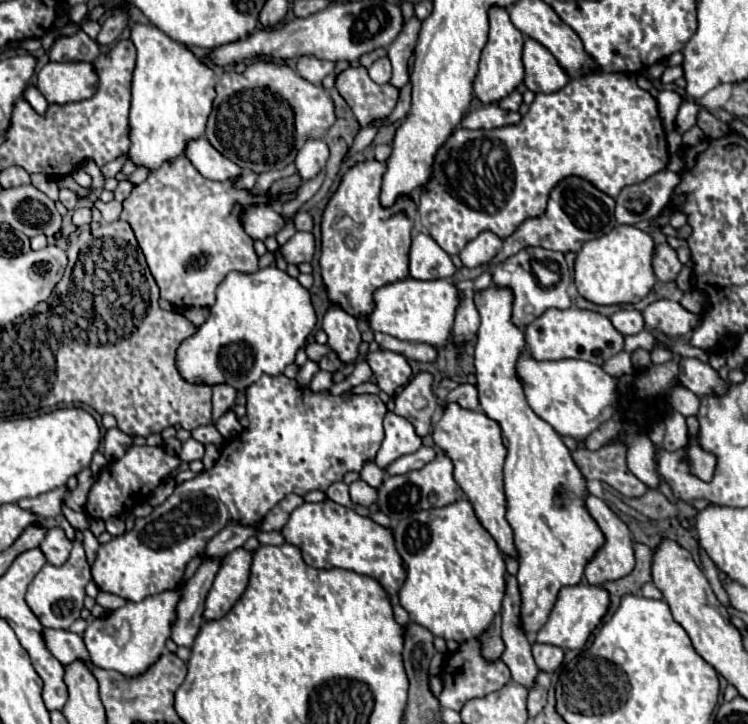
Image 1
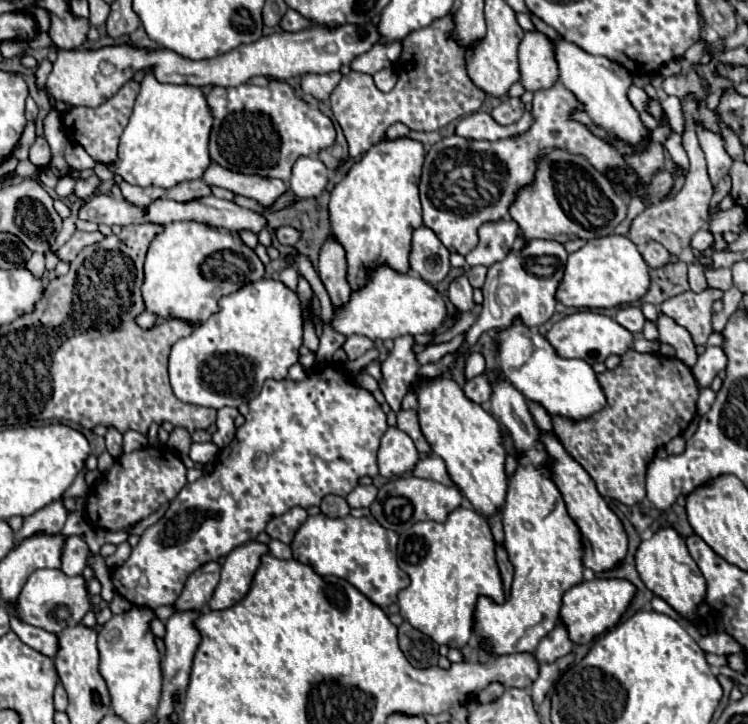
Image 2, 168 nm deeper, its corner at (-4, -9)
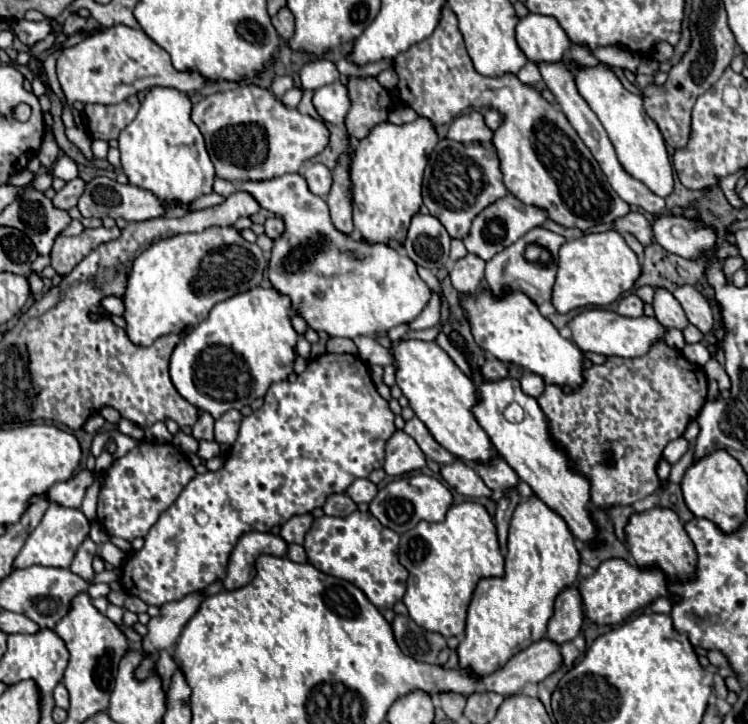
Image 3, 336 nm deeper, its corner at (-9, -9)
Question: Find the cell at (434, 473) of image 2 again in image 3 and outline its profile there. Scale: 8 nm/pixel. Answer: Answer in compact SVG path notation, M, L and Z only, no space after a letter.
M455 461L451 465L441 467L443 479L465 497L491 497L491 489L483 483L483 479L475 473L475 469L463 461Z

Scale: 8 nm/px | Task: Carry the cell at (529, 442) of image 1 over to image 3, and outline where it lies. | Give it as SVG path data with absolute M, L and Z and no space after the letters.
M529 497L521 501L513 513L507 537L507 555L505 555L505 573L503 577L481 579L473 593L471 605L467 609L467 623L465 623L465 639L457 645L459 667L469 669L473 677L483 677L507 663L511 655L527 649L531 643L539 641L547 633L547 621L553 615L553 601L565 589L571 587L579 577L579 551L573 543L573 535L567 523L551 511L539 497Z

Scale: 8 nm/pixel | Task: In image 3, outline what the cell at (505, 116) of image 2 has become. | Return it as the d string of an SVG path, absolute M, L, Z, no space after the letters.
M487 109L487 111L483 113L483 119L485 119L485 123L487 123L487 127L489 127L491 131L497 131L497 127L499 127L501 121L503 121L501 113L495 111L495 109Z

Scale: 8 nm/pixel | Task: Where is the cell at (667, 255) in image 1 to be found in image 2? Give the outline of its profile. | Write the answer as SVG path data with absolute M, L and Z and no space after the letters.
M648 243L646 247L642 247L642 255L652 269L680 261L680 255L670 255L670 251L666 251L666 247L662 247L660 243Z

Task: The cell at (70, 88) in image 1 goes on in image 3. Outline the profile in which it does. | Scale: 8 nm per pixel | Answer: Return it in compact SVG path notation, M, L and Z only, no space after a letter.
M115 25L83 39L81 43L61 51L57 59L57 77L69 103L101 103L113 105L153 87L171 87L183 93L197 91L207 81L197 73L181 73L171 65L171 57L141 29Z

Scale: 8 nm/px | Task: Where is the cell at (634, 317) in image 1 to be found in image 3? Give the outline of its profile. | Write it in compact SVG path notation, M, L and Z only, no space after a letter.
M635 293L625 295L617 305L617 313L625 315L625 317L641 317L643 315L643 301Z

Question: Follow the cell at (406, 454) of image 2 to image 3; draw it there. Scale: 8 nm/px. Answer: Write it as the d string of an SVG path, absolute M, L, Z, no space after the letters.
M397 431L387 441L385 451L387 451L387 457L385 457L383 469L387 475L399 477L425 467L423 451L419 451L419 445L405 431Z

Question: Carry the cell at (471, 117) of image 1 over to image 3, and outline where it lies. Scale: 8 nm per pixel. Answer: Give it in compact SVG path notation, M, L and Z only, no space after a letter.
M471 111L465 115L459 115L453 119L447 137L451 141L461 141L461 143L469 143L469 141L491 141L493 139L493 131L483 123L481 113Z

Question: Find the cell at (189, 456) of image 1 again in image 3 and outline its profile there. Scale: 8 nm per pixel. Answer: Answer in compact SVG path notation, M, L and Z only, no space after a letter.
M199 441L199 457L201 459L211 459L211 457L217 457L219 453L221 453L219 443L215 443L215 441Z

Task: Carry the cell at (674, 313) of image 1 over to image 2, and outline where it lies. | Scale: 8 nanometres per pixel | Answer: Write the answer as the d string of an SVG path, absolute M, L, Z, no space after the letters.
M686 291L664 301L660 305L660 313L670 315L670 319L684 327L692 335L694 345L706 345L706 339L712 333L712 303L716 299L722 299L722 291Z

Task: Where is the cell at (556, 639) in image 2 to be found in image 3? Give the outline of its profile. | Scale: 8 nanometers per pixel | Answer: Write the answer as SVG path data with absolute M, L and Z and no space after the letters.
M575 585L563 589L553 605L553 617L549 619L547 637L555 643L571 641L579 635L583 623L583 605L579 599L579 589Z

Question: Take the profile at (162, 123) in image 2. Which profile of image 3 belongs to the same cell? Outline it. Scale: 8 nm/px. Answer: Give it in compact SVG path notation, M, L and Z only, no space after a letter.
M153 87L137 117L121 131L119 151L121 167L131 185L151 191L165 205L191 203L193 199L213 191L215 167L205 151L205 141L197 125L191 121L191 99L175 89Z

